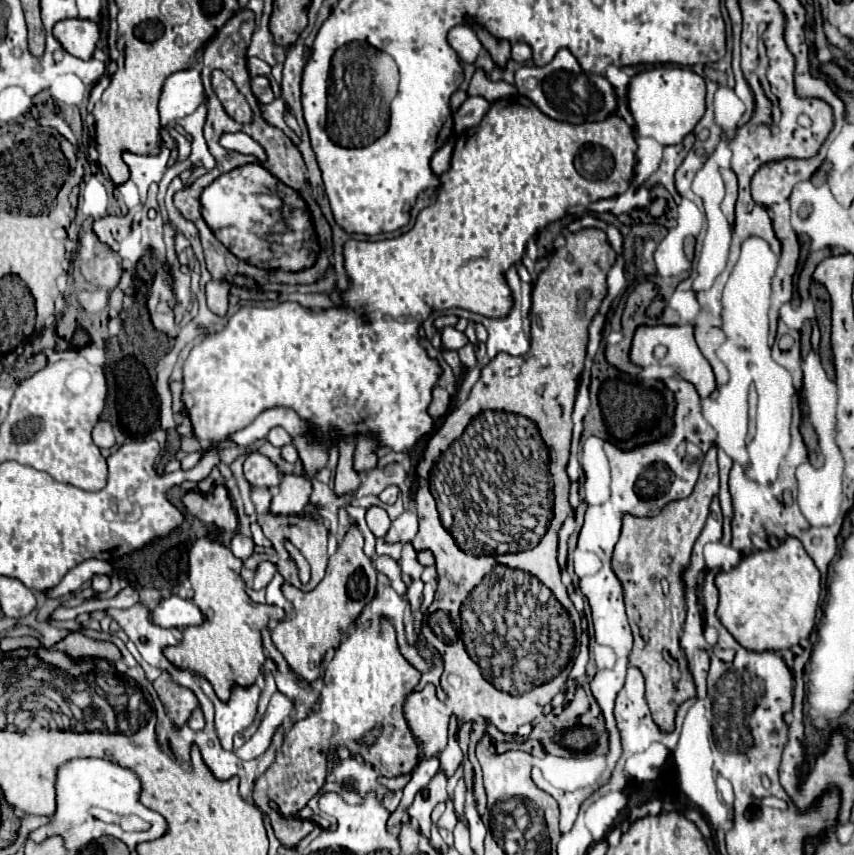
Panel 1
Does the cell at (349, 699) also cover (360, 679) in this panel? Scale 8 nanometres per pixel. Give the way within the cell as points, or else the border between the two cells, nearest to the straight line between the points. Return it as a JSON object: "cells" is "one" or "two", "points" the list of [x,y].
{"cells":"one","points":[[353,689]]}

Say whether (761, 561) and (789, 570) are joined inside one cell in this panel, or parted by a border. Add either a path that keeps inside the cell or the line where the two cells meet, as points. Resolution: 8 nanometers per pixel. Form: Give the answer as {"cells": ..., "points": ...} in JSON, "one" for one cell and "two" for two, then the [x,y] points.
{"cells":"one","points":[[775,570]]}

